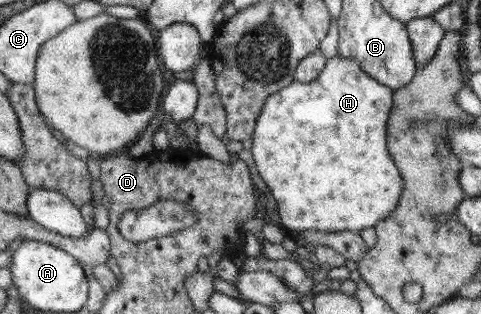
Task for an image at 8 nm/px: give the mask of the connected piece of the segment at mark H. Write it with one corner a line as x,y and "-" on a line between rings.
335,55
326,60
324,69
310,83
294,81
267,97
254,125
250,150
260,177
276,200
286,232
359,233
375,227
396,210
404,192
404,180
386,144
393,93
393,89
362,71
355,59

